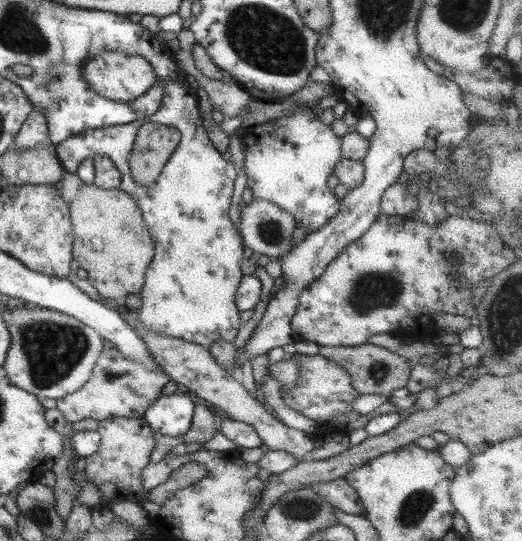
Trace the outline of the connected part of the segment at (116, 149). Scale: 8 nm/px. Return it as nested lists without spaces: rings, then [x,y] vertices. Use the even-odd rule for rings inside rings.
[[[183,80],[170,81],[164,85],[164,96],[160,101],[157,113],[135,120],[125,125],[85,129],[75,137],[67,138],[54,146],[56,158],[64,171],[76,173],[78,163],[85,158],[96,155],[108,157],[120,173],[121,191],[128,193],[142,211],[142,218],[154,242],[153,260],[145,271],[144,283],[139,291],[141,307],[136,309],[137,320],[151,332],[166,335],[209,347],[214,341],[232,342],[241,327],[241,320],[235,307],[235,292],[242,275],[239,262],[242,259],[243,247],[241,237],[227,216],[232,194],[235,169],[233,164],[221,158],[209,141],[202,117],[198,110],[196,90]],[[147,122],[159,123],[176,129],[180,140],[178,147],[165,162],[162,172],[151,185],[139,185],[130,176],[127,158],[131,151],[137,128]]]

